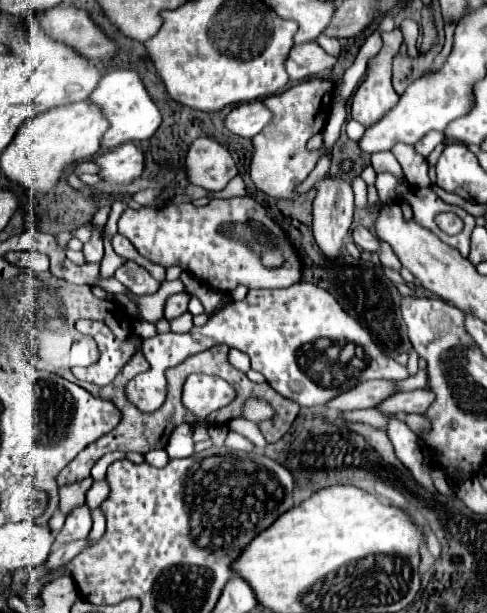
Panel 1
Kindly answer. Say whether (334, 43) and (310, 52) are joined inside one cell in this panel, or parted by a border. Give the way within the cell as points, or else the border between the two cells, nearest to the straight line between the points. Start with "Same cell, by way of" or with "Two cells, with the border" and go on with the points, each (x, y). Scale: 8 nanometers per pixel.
Two cells, with the border (316, 40), (316, 42), (318, 42), (318, 44), (328, 54), (335, 55), (338, 57)

